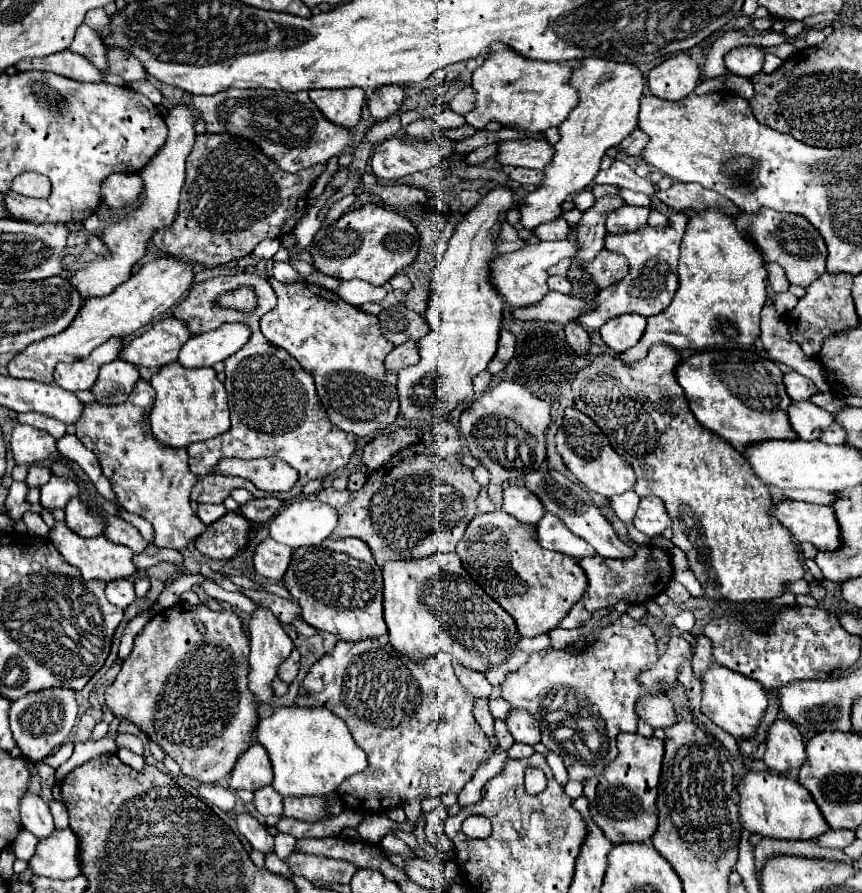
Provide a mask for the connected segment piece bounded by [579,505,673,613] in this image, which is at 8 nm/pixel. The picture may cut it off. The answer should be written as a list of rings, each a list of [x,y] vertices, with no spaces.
[[[603,505],[601,513],[605,517],[609,517],[609,521],[611,521],[613,529],[617,531],[617,535],[621,537],[621,541],[625,541],[625,545],[633,547],[635,557],[631,557],[631,559],[603,559],[603,557],[595,555],[595,557],[579,559],[579,565],[585,571],[587,583],[589,583],[589,587],[581,599],[585,609],[593,613],[593,611],[603,609],[603,607],[613,609],[619,601],[627,601],[627,603],[653,601],[659,593],[663,593],[669,587],[669,583],[673,579],[673,567],[671,567],[671,559],[669,559],[667,551],[661,547],[653,547],[653,545],[637,545],[629,537],[627,525],[613,513],[611,505]]]

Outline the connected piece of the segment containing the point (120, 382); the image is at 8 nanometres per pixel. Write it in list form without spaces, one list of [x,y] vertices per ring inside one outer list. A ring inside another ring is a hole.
[[[117,359],[99,369],[99,377],[91,393],[95,395],[95,401],[101,405],[119,405],[129,397],[137,379],[137,367],[123,359]]]

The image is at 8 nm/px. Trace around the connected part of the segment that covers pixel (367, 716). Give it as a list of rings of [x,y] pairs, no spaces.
[[[363,639],[353,643],[337,641],[333,653],[323,655],[319,661],[315,661],[313,669],[309,669],[295,703],[299,707],[327,707],[347,723],[355,743],[367,753],[367,769],[353,775],[353,779],[337,789],[337,795],[353,811],[385,811],[419,795],[431,797],[459,793],[471,779],[473,771],[491,755],[487,735],[471,713],[473,697],[461,689],[461,681],[457,679],[451,659],[445,653],[417,663],[379,639]]]

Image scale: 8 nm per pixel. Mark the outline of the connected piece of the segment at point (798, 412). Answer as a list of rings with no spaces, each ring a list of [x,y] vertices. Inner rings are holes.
[[[793,401],[787,409],[787,415],[793,431],[801,439],[817,439],[833,423],[833,415],[813,405],[811,401],[801,401],[801,403]]]

